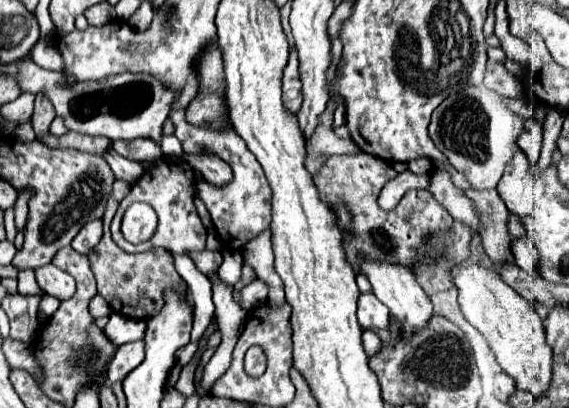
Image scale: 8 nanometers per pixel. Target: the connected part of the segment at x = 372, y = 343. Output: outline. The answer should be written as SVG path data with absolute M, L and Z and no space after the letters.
M364 331L364 333L362 333L362 343L364 343L364 349L366 349L366 353L368 353L368 355L376 353L376 351L378 351L378 347L382 345L380 337L378 337L376 333L372 333L372 331Z

